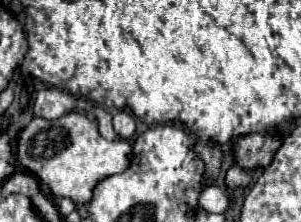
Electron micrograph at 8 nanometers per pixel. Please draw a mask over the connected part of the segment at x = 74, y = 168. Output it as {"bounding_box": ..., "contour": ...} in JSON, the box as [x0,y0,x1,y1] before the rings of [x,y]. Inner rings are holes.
{"bounding_box":[18,112,132,204],"contour":[[[70,112],[56,120],[34,118],[18,140],[18,160],[46,182],[56,198],[72,198],[76,204],[88,204],[96,184],[108,176],[120,174],[132,160],[130,140],[106,140],[98,132],[98,122],[82,112]]]}

